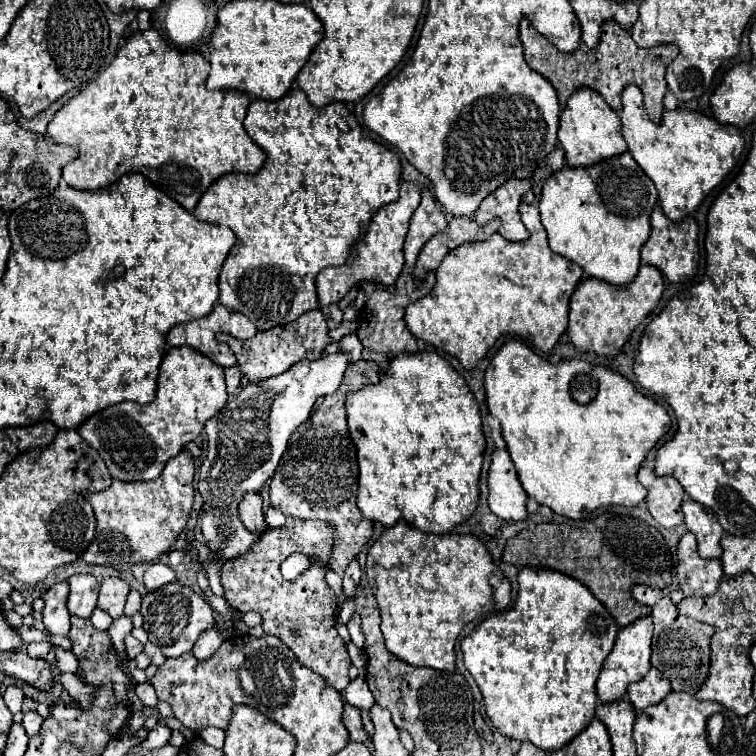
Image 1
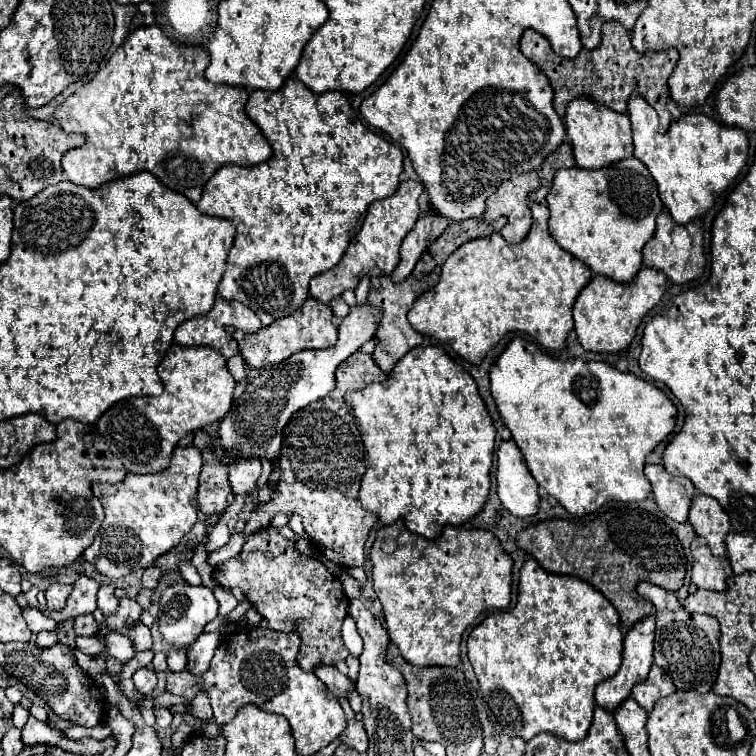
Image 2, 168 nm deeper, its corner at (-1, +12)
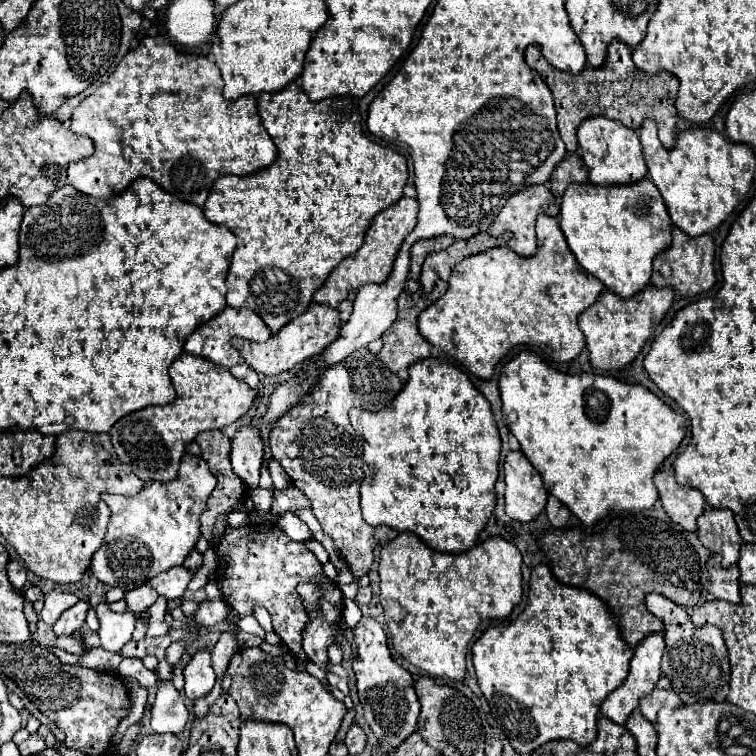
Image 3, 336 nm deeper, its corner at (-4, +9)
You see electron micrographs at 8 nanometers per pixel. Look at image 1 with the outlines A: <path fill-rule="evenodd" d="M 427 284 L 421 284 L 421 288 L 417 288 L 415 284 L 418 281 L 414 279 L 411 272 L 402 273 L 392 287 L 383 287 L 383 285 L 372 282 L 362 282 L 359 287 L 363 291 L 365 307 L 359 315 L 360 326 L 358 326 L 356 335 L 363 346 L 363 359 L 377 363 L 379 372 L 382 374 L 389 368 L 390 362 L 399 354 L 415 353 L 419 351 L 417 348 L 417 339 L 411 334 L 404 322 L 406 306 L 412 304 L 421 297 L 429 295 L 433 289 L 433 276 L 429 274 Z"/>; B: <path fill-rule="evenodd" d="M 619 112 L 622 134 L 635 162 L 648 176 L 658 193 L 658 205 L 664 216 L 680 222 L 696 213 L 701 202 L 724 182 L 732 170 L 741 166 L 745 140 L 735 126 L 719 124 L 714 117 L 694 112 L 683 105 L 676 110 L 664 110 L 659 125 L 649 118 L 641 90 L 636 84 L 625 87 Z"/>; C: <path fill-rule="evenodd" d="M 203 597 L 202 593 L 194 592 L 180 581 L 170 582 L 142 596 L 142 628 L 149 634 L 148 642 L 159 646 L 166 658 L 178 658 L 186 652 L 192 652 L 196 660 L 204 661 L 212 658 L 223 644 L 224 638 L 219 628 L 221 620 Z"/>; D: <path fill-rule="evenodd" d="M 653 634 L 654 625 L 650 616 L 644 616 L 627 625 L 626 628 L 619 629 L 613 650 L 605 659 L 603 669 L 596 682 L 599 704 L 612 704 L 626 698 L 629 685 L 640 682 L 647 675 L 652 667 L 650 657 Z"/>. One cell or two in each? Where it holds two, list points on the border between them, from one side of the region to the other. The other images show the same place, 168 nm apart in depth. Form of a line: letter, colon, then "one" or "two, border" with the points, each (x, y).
A: one
B: one
C: two, border (218, 626), (203, 631), (192, 645), (192, 651)
D: one

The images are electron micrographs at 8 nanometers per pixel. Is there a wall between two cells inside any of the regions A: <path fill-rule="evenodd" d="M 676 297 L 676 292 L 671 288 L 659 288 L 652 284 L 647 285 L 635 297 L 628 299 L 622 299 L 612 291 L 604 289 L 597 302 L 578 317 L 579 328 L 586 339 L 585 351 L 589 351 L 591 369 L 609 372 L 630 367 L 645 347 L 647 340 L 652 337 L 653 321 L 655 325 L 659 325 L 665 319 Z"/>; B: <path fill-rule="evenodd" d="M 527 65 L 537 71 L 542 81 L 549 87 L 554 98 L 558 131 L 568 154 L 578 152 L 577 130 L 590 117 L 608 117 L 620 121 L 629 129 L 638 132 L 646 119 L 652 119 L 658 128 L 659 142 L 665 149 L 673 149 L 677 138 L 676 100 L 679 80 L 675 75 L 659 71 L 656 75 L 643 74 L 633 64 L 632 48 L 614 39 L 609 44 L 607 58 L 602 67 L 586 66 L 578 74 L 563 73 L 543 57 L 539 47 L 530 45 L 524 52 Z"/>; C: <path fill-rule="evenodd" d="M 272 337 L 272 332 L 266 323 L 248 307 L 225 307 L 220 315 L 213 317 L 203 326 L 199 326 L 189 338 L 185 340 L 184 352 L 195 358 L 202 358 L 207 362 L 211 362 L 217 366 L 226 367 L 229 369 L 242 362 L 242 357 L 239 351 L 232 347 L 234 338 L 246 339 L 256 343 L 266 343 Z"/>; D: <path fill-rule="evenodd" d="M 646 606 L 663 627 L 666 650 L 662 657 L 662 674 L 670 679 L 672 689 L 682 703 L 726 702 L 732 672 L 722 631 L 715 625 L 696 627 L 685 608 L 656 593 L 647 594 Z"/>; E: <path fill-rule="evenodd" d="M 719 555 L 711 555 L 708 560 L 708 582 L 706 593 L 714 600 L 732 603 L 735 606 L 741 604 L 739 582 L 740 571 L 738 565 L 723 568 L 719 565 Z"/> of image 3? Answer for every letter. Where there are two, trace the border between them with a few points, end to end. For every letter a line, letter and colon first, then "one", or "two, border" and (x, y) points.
A: one
B: one
C: one
D: one
E: one

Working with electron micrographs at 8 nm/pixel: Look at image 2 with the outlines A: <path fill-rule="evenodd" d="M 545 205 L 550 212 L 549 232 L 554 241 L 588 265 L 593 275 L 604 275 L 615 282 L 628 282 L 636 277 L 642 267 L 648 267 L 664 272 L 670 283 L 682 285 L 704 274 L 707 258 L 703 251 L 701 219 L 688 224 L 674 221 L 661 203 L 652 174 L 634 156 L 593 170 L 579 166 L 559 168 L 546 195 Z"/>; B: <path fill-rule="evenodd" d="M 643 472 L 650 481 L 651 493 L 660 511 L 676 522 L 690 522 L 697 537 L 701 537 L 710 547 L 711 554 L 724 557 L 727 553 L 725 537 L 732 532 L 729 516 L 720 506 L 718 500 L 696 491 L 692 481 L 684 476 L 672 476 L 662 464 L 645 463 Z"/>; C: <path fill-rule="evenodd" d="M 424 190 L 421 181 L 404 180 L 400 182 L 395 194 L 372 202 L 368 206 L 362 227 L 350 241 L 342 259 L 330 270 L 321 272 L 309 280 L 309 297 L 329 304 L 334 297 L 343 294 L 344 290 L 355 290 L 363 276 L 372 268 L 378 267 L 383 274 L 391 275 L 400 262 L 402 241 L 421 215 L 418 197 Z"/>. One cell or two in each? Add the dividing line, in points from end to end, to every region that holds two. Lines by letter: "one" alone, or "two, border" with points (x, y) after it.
A: two, border (663, 207), (656, 216), (652, 236), (641, 249), (643, 266)
B: two, border (698, 492), (689, 504), (687, 520)
C: one

